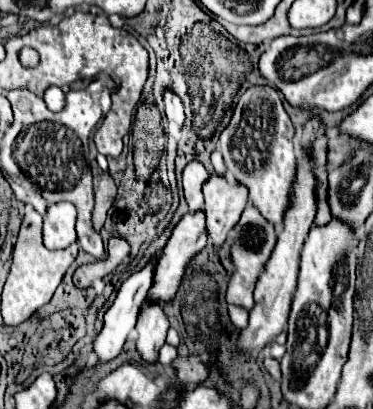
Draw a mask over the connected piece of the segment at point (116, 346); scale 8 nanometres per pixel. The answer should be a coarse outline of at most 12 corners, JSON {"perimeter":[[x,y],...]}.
{"perimeter":[[156,255],[122,283],[94,341],[100,363],[122,351],[154,283]]}

